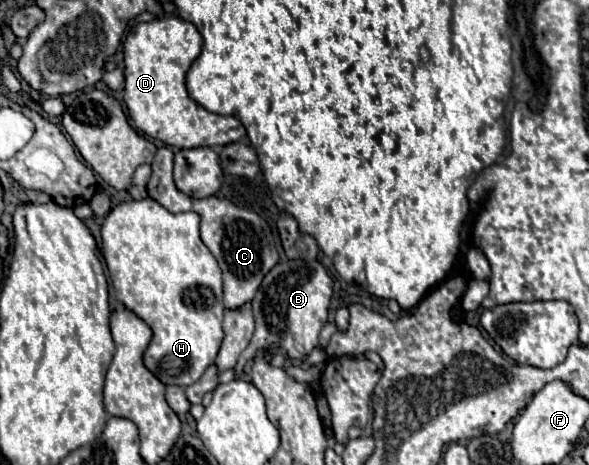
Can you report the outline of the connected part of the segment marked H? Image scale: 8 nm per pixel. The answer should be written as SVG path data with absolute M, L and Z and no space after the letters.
M146 197L142 201L126 201L116 205L108 217L102 221L100 229L102 255L112 279L116 299L152 329L152 341L144 351L144 365L152 371L164 385L188 387L196 383L208 365L214 363L216 351L220 349L222 331L222 273L200 239L200 217L196 213L176 213L172 215L160 203Z

